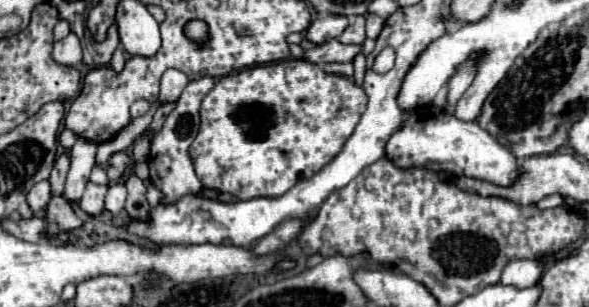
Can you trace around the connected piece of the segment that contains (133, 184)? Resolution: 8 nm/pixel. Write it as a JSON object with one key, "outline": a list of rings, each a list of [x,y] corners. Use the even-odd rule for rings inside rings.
{"outline":[[[130,173],[130,177],[126,179],[126,187],[128,187],[128,197],[126,197],[126,213],[132,221],[142,221],[142,223],[148,223],[150,221],[150,205],[144,197],[146,193],[146,187],[144,183],[134,175]]]}

